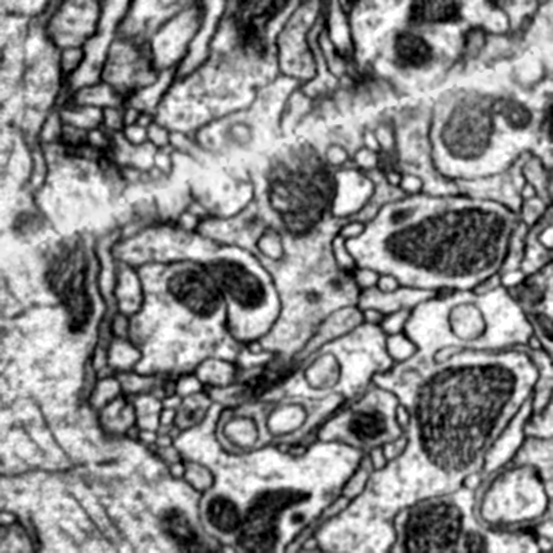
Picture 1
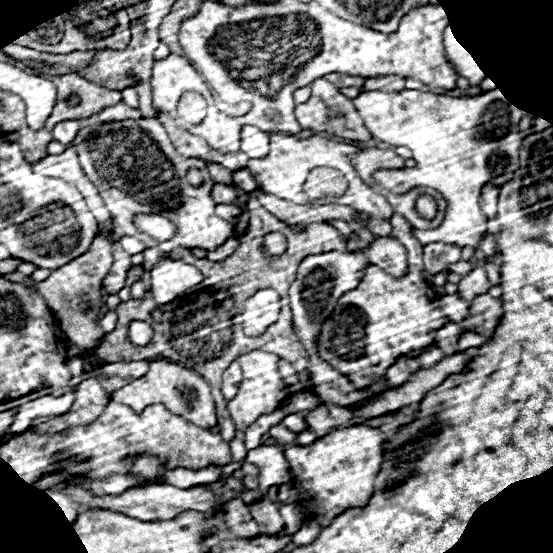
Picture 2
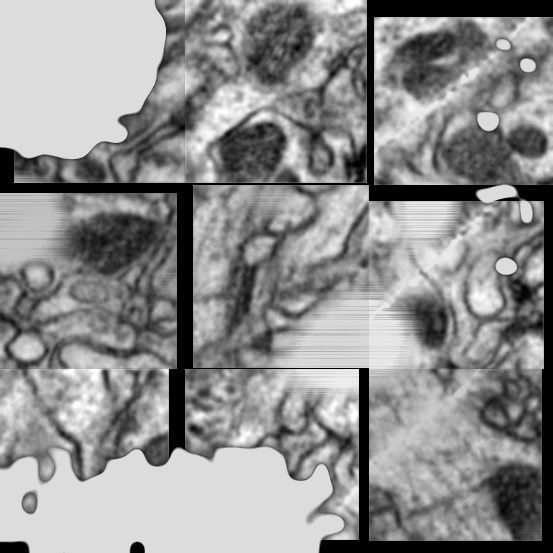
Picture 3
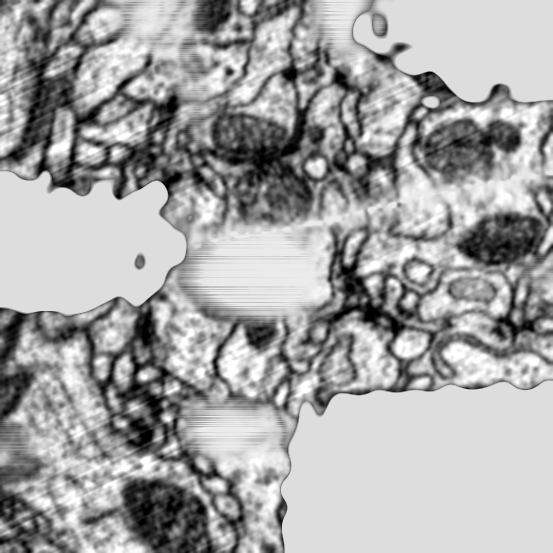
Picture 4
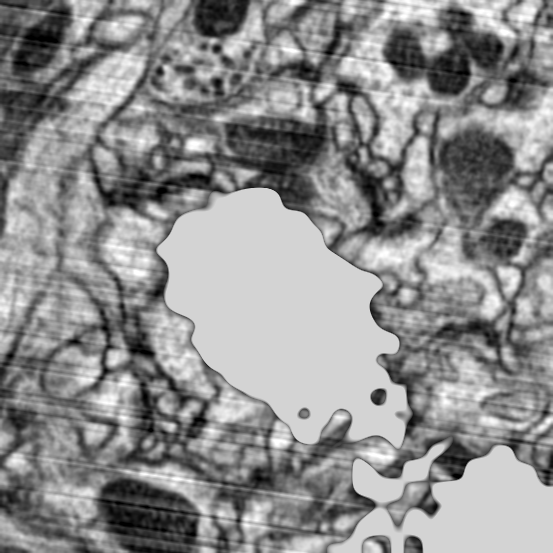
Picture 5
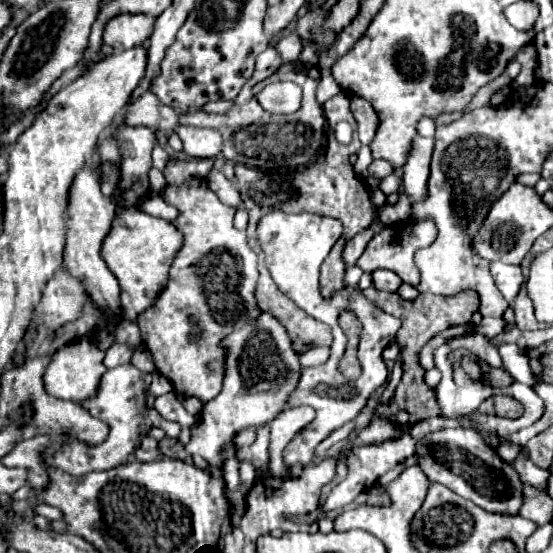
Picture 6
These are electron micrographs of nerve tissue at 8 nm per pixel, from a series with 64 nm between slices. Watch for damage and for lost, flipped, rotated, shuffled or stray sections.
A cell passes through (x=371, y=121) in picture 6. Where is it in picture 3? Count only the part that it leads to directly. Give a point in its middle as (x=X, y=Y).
(x=343, y=470)

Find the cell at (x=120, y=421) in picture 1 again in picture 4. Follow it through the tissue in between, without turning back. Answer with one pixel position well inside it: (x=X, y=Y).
(x=125, y=368)

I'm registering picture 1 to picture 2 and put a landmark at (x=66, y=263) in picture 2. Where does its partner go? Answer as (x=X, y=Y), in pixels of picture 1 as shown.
(x=435, y=121)

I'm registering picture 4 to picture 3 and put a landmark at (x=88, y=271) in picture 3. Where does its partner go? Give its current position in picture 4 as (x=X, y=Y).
(x=468, y=270)

